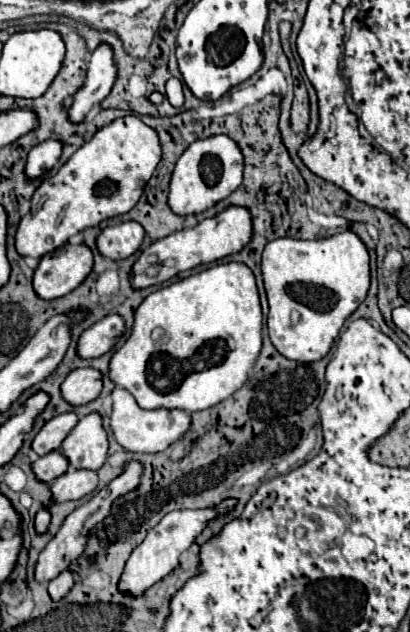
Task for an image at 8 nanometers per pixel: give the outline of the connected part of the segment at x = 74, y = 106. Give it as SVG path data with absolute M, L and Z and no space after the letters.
M100 44L90 54L84 86L80 90L76 90L76 94L72 96L72 104L66 110L68 120L72 124L84 122L86 114L108 96L110 88L114 86L114 80L116 80L116 66L114 66L110 46Z

